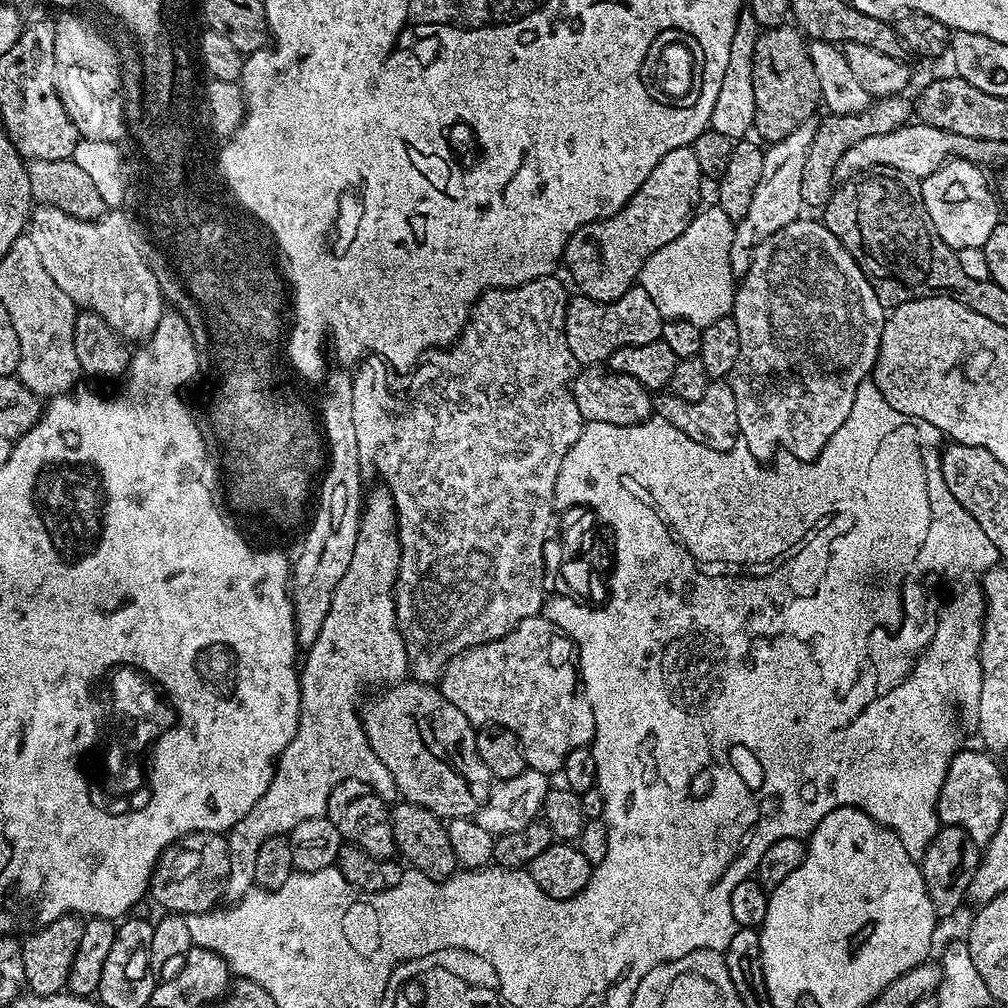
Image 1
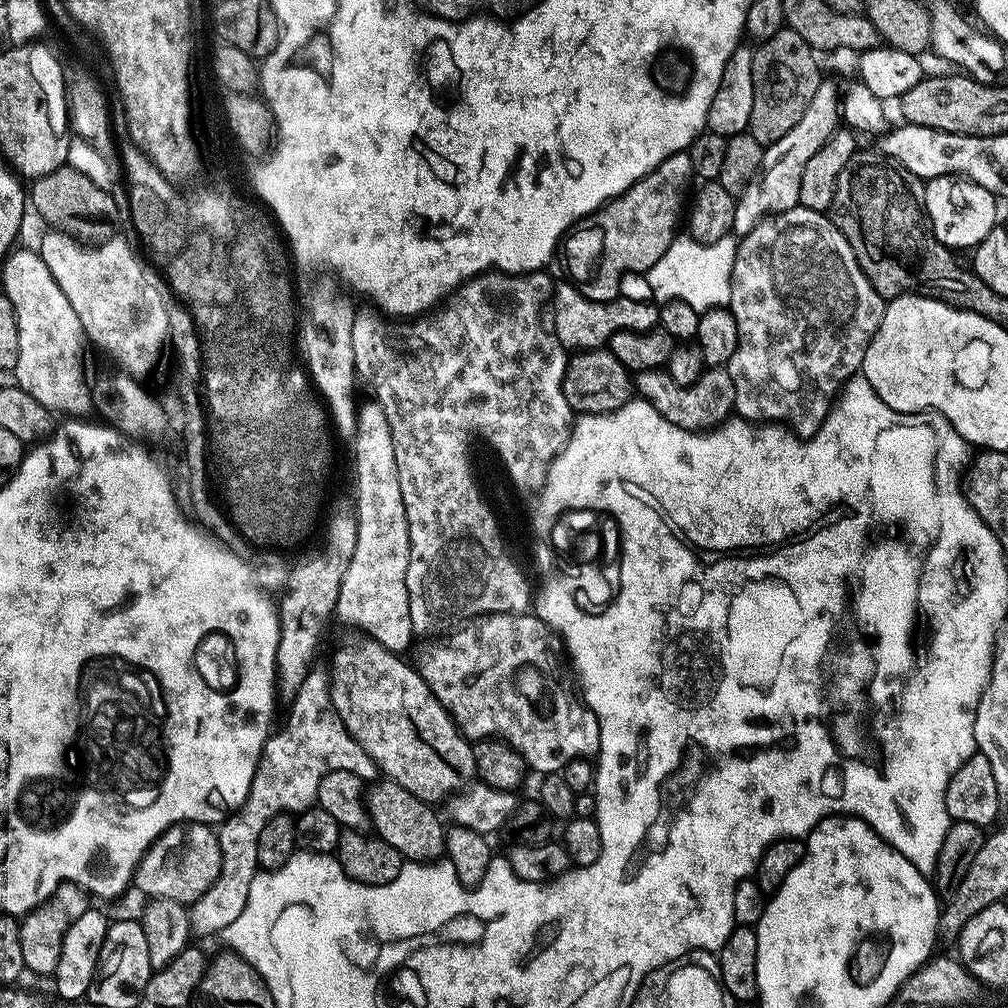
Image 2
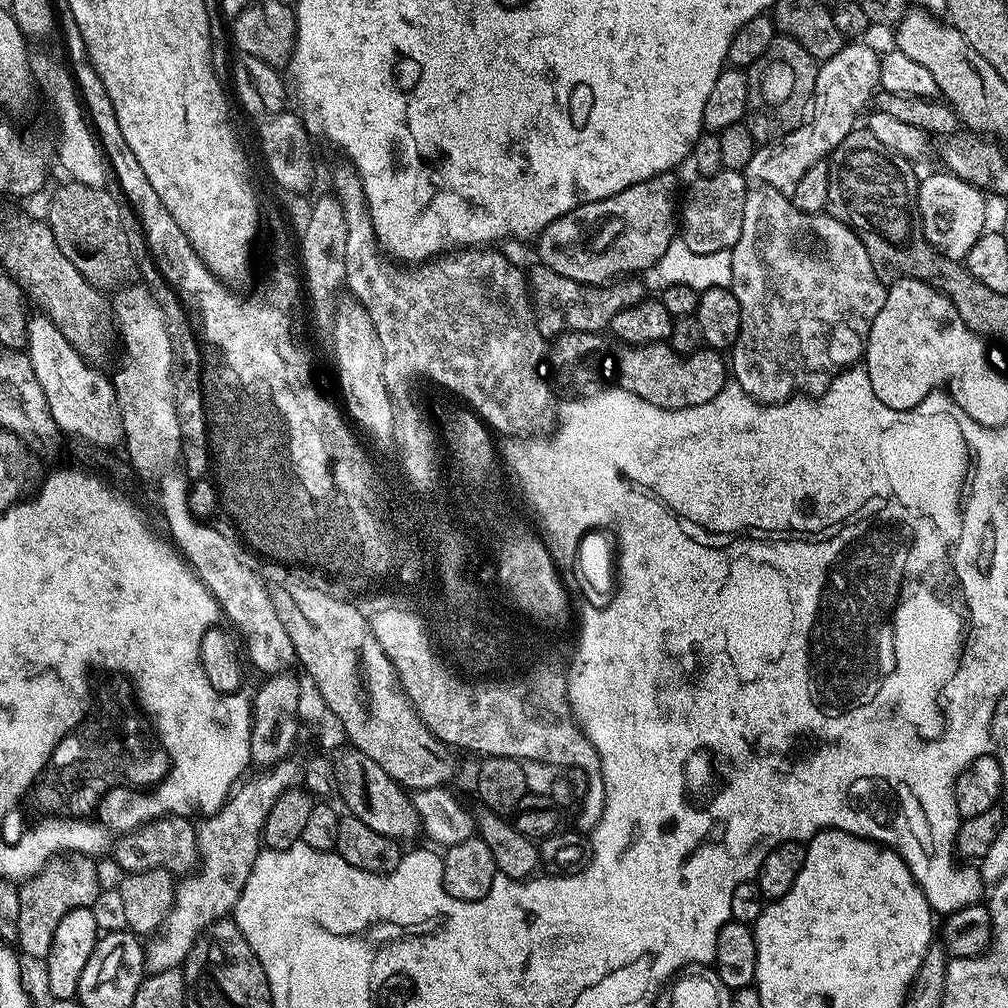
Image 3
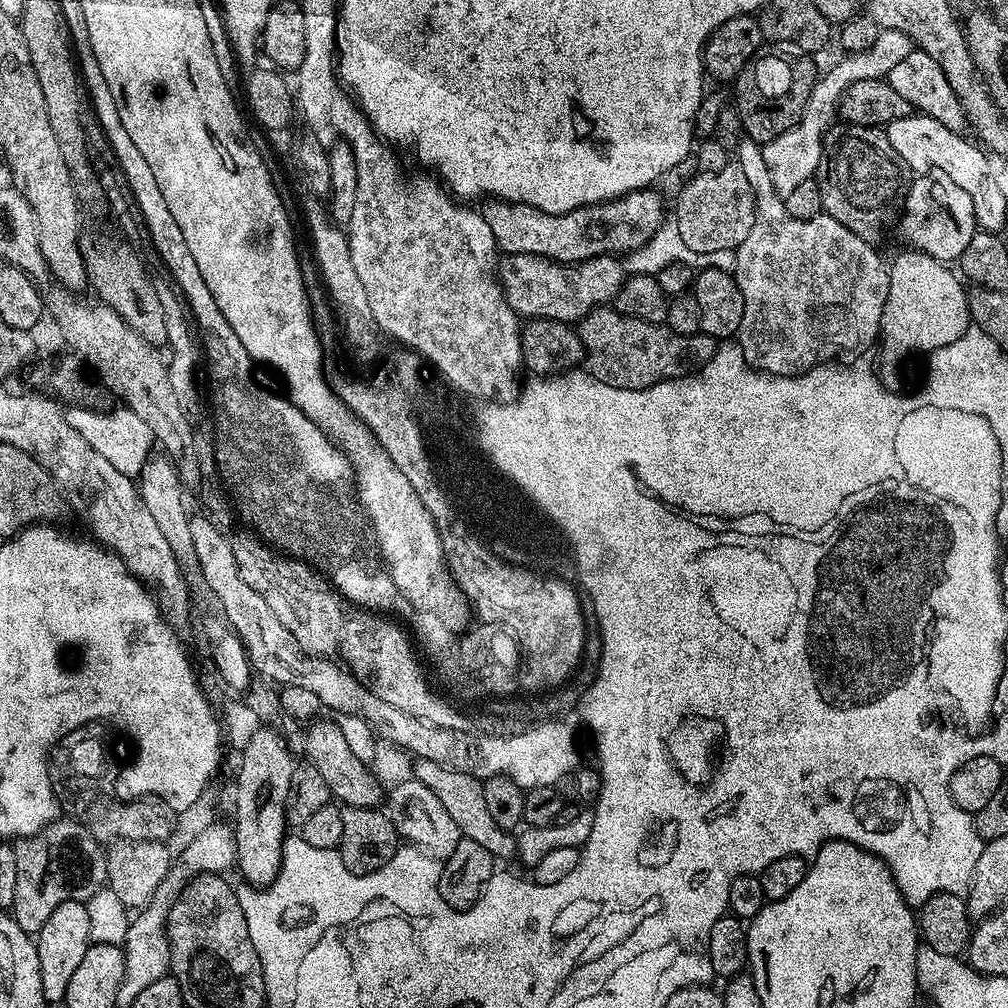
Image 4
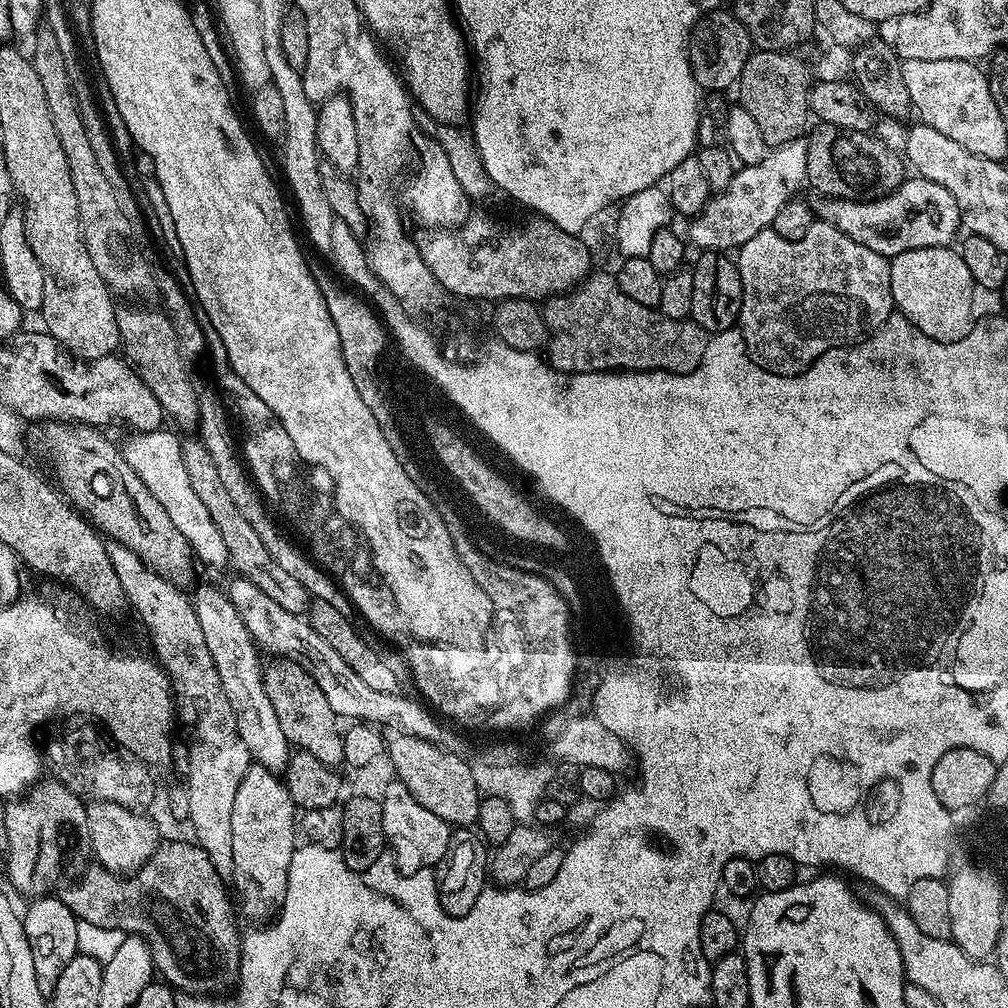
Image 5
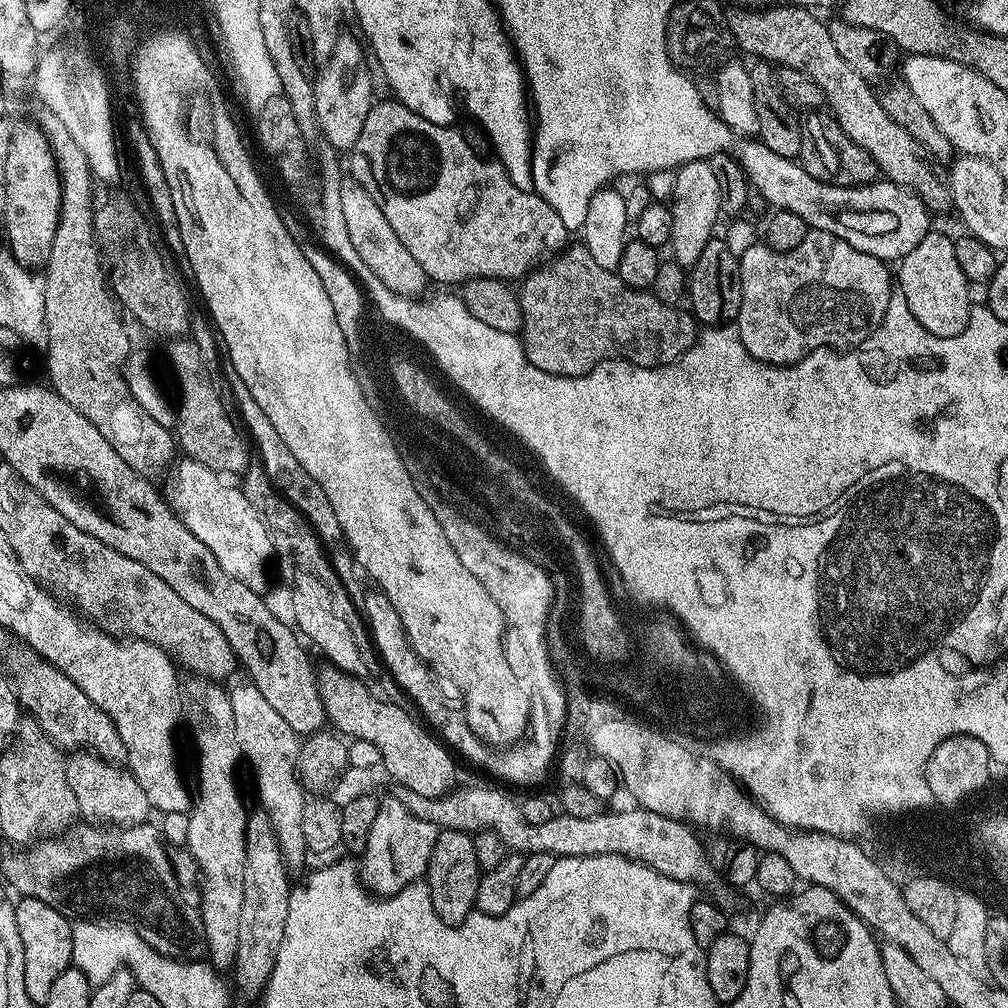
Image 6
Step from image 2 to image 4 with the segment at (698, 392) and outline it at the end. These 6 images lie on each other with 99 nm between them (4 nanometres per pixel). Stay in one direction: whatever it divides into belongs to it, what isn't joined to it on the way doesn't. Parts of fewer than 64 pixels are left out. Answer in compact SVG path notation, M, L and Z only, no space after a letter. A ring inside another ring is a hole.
M615 306L593 310L589 316L579 321L578 331L584 347L582 364L588 375L593 376L598 382L606 382L610 386L626 390L642 390L663 380L687 376L693 370L699 370L715 354L717 345L717 341L710 336L703 334L680 336L674 330L670 330L667 323L642 322L642 318L630 318L619 312Z

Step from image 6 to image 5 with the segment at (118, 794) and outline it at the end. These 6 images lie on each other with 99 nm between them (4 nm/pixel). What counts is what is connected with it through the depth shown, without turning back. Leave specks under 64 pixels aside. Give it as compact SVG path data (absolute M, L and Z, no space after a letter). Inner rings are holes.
M96 800L88 804L90 842L95 863L108 872L135 874L149 860L162 843L160 832L152 820L147 820L135 807Z

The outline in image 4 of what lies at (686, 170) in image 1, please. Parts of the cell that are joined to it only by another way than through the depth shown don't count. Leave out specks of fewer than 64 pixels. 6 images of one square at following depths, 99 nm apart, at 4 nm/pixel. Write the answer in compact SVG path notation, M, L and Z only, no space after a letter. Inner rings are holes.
M651 187L640 188L636 192L628 192L617 196L615 200L605 200L602 204L587 204L569 212L543 212L534 206L526 206L509 200L489 199L482 211L486 218L486 226L490 226L490 234L494 234L496 247L501 253L534 254L547 260L555 260L558 264L580 264L595 256L609 254L631 254L640 245L645 244L658 230L658 226L666 219L664 200Z

